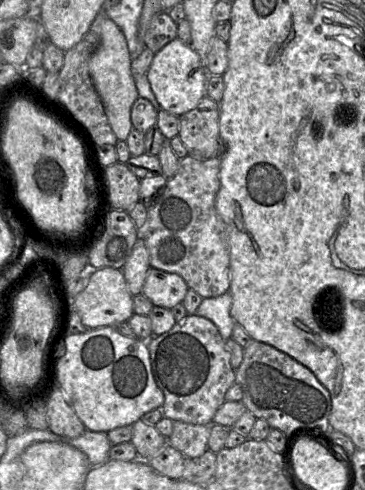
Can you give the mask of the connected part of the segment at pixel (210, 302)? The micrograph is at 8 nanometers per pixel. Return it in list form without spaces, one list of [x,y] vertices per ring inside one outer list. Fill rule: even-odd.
[[[228,291],[217,297],[203,298],[195,313],[213,322],[225,341],[232,338],[232,332],[236,325],[230,315],[231,304],[232,295]]]

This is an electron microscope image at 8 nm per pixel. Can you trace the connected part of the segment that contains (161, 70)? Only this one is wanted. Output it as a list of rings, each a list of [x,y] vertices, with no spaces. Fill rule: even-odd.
[[[179,38],[155,53],[146,75],[160,107],[177,117],[195,108],[206,97],[208,73],[204,60]]]

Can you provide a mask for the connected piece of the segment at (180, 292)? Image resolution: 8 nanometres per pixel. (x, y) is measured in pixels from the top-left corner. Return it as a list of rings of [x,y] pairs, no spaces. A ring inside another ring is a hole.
[[[150,267],[142,294],[154,306],[172,309],[183,303],[188,289],[189,287],[180,275]]]

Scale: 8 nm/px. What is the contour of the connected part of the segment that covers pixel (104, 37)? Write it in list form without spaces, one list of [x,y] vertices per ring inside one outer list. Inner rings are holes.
[[[106,15],[101,24],[101,42],[89,59],[89,73],[106,113],[108,122],[119,141],[126,141],[133,126],[131,108],[139,97],[131,73],[132,57],[121,29]]]

